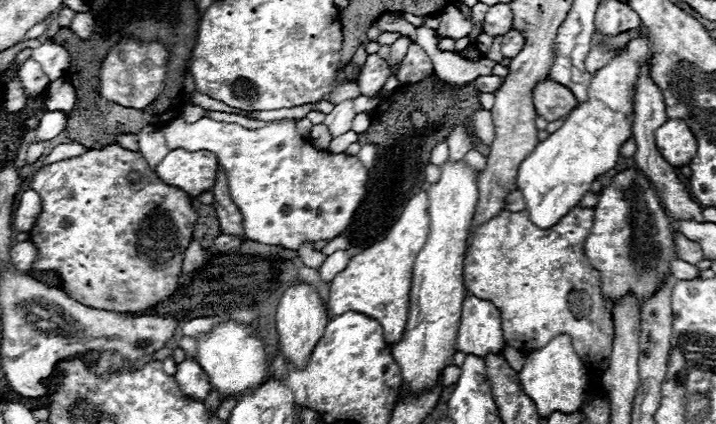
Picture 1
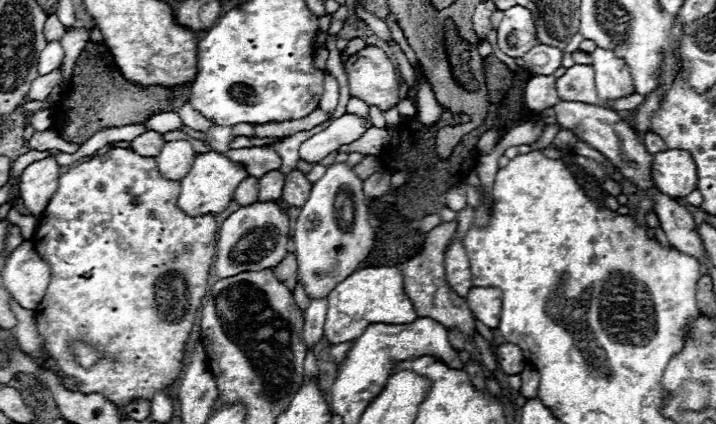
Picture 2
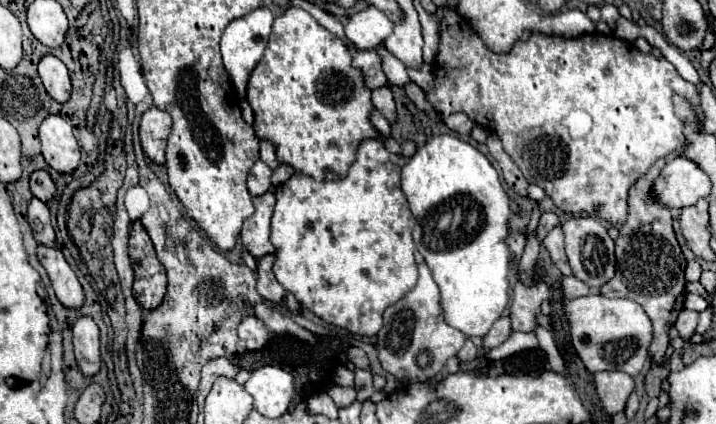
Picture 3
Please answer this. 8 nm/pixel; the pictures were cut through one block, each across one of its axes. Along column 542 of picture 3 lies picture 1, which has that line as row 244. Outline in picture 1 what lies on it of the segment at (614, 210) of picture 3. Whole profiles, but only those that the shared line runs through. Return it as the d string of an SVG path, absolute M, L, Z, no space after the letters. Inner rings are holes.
M116 144L104 146L100 150L88 150L80 156L74 158L66 158L66 160L58 160L54 164L42 166L34 178L30 188L34 192L38 192L38 196L42 198L42 212L34 224L34 228L30 230L30 240L34 242L34 246L38 248L38 260L34 262L32 270L34 272L56 272L62 280L62 292L66 292L70 298L78 300L84 306L92 306L98 310L110 310L110 312L144 312L148 308L154 308L158 304L162 304L164 300L168 300L176 290L178 290L178 278L182 274L182 260L184 260L184 252L194 236L194 226L198 224L198 214L192 208L190 196L178 188L166 186L156 172L148 166L146 158L142 156L142 152L132 152L132 150L124 150Z

